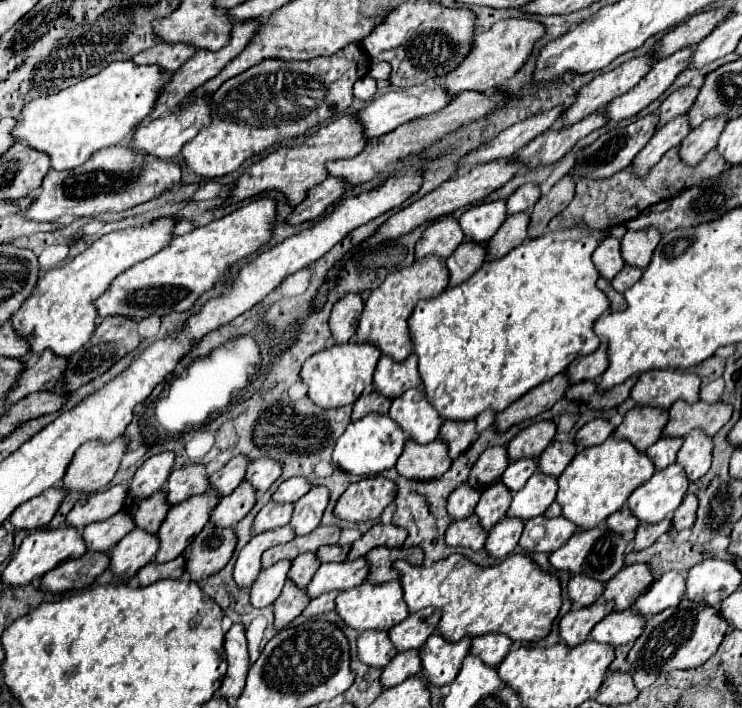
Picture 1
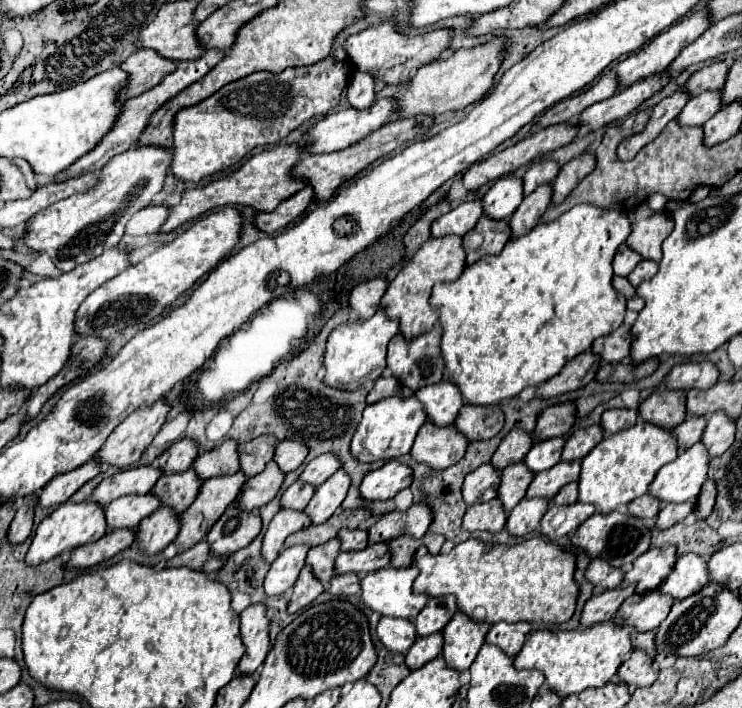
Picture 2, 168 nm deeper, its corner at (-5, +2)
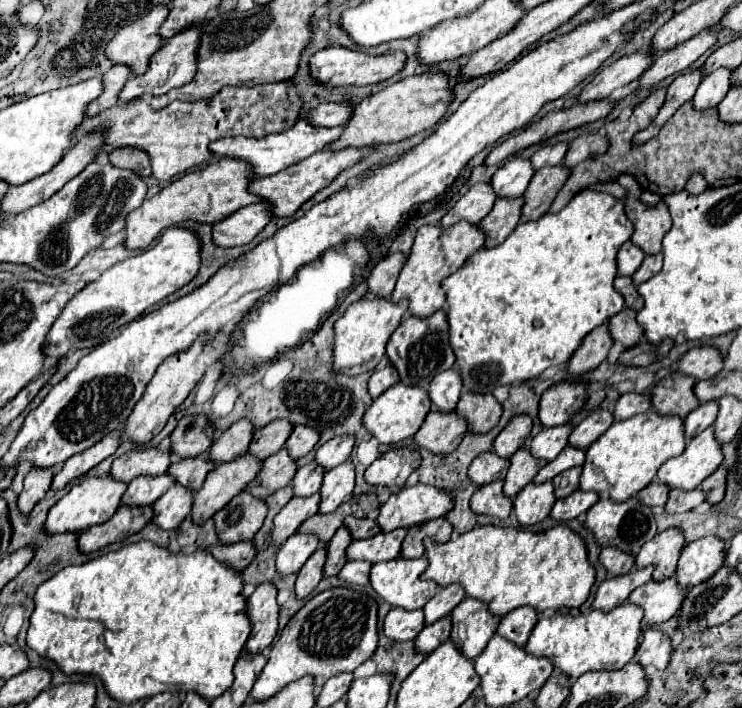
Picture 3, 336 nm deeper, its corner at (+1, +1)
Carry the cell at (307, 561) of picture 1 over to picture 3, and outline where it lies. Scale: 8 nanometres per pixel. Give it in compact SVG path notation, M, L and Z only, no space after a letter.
M338 529L336 535L326 543L326 563L324 563L324 577L332 577L336 575L344 563L346 563L346 557L344 557L344 549L350 545L352 537L346 529Z

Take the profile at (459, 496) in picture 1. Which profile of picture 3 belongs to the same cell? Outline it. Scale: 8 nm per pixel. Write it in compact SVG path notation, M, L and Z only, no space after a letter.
M482 453L476 457L468 469L468 479L480 489L488 483L500 481L508 469L508 459L496 457L496 453Z

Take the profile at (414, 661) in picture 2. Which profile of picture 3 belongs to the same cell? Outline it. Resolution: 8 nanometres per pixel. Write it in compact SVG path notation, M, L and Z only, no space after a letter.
M450 615L442 617L442 619L436 621L434 625L424 627L424 629L418 633L418 637L414 639L416 653L430 655L438 645L446 643L448 637L450 637Z

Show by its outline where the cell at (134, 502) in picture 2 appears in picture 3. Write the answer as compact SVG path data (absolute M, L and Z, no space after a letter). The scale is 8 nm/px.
M166 473L160 475L160 477L138 477L138 479L134 479L128 485L120 505L126 505L126 507L134 507L134 505L136 507L146 507L146 505L152 505L172 485L174 485L174 481Z

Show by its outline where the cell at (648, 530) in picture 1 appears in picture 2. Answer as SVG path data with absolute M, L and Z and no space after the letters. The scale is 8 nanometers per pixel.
M664 502L664 504L662 504L662 510L660 510L660 514L658 514L656 528L670 528L672 524L684 520L690 512L694 512L694 504L692 504L692 502L680 502L680 504Z

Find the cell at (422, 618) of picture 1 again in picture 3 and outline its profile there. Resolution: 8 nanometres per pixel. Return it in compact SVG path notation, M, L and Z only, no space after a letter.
M448 585L444 589L438 589L438 593L424 605L424 623L432 625L444 615L452 613L452 609L464 599L464 589L460 585Z

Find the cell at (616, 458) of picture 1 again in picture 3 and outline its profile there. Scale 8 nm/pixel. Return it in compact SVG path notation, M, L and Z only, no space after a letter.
M650 409L626 421L614 421L598 441L586 449L586 461L580 475L580 491L606 495L610 501L626 501L644 489L660 469L660 465L686 447L684 427L680 417L662 417Z

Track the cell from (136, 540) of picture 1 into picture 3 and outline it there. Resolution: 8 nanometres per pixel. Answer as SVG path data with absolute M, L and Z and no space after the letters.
M174 485L152 505L152 509L152 523L164 531L174 531L180 527L180 523L188 517L192 509L192 491L184 489L182 485Z

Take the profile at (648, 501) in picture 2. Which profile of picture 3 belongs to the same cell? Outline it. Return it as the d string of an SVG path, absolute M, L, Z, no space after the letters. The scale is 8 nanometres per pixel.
M652 481L648 487L644 487L640 493L638 493L638 501L646 507L656 507L656 505L664 505L666 499L668 499L668 487L666 485L660 485L656 481Z

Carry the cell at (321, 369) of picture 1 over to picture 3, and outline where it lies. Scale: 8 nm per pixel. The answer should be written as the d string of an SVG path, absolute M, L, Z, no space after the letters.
M362 297L360 301L352 303L346 313L334 323L334 371L336 373L348 373L348 369L356 365L366 363L366 371L374 369L384 357L384 347L390 335L396 331L396 327L402 323L406 315L408 305L404 301L392 305L388 299L376 299L376 297Z

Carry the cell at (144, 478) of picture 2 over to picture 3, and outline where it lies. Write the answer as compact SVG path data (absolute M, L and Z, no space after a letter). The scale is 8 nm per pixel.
M132 449L122 457L114 459L110 475L114 481L130 483L136 477L158 477L164 475L170 465L170 451L158 449Z

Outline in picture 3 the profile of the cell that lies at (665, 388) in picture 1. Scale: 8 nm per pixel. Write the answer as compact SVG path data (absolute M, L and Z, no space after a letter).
M694 347L680 361L676 373L694 379L712 379L722 369L722 355L714 347Z

